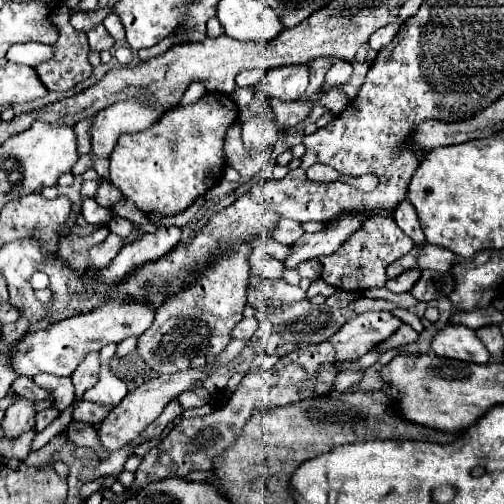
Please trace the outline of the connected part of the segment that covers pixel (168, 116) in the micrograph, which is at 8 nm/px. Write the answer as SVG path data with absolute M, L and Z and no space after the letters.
M206 93L192 105L178 105L164 113L160 123L140 131L120 135L112 155L110 155L110 183L114 183L122 195L132 201L144 213L160 213L160 215L176 215L194 203L196 197L204 195L214 183L222 177L224 151L222 143L226 137L226 129L234 123L234 115L238 115L238 107L234 105L230 95L224 93Z

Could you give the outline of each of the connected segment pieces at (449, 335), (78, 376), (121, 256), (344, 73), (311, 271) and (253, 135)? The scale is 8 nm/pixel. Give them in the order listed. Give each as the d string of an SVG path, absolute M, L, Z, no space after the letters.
M448 325L442 329L434 341L432 341L432 351L440 357L456 359L456 361L470 361L476 365L488 365L490 355L484 343L476 337L476 331L468 327L458 327L458 325Z
M90 353L80 365L78 369L72 373L72 383L76 387L76 395L80 397L86 389L94 387L98 383L98 371L100 371L100 361L98 361L98 353Z
M158 227L156 233L146 233L134 243L128 243L126 247L122 247L116 259L102 269L102 279L106 283L122 281L138 265L166 255L172 247L176 247L176 243L180 241L180 235L182 235L182 229L178 227Z
M336 61L330 71L324 77L324 85L328 87L338 87L338 85L346 85L350 81L350 63L348 61Z
M312 259L312 261L300 263L298 265L298 273L300 273L300 277L306 277L310 281L320 279L320 261L318 259Z
M254 115L250 123L242 125L242 141L244 149L250 155L266 151L278 139L278 127L268 115Z

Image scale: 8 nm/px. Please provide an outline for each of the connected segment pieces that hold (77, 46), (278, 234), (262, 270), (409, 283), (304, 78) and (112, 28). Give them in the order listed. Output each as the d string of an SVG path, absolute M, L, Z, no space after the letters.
M60 31L60 39L54 45L56 53L52 61L36 67L40 81L50 91L68 91L76 83L92 75L92 65L88 63L88 39L80 31Z
M282 219L280 227L274 231L274 241L282 243L282 245L292 245L296 243L296 239L300 239L300 235L304 233L302 225L292 219Z
M256 247L250 255L250 275L258 275L264 279L280 279L282 263Z
M408 269L402 275L398 275L396 279L388 279L386 287L394 293L406 293L414 287L414 283L420 279L420 269Z
M306 65L272 69L262 79L262 93L280 101L296 101L304 95L308 87L308 75L310 71Z
M110 13L102 23L104 23L106 31L108 31L116 41L122 41L122 39L124 39L124 27L118 23L118 17L116 17L114 13Z

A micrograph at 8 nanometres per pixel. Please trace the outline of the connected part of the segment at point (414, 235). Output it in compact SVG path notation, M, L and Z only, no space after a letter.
M402 201L394 213L392 213L394 221L398 223L398 227L412 239L414 245L424 245L424 233L420 229L420 223L418 223L418 215L416 215L416 209L408 203L408 201Z

